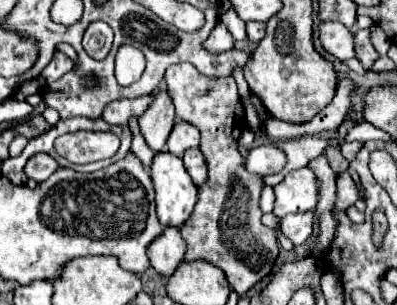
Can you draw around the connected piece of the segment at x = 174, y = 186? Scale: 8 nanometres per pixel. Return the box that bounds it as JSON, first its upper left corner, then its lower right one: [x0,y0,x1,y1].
[150,152,198,228]

